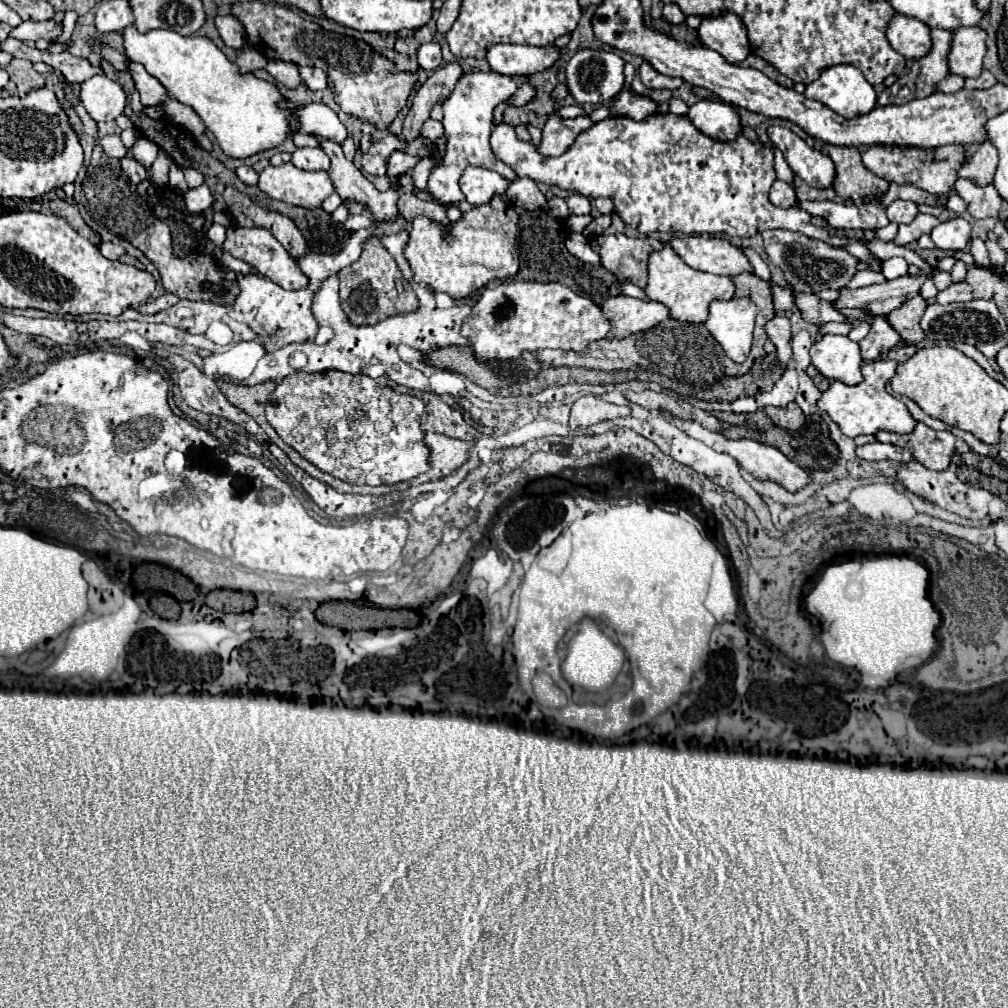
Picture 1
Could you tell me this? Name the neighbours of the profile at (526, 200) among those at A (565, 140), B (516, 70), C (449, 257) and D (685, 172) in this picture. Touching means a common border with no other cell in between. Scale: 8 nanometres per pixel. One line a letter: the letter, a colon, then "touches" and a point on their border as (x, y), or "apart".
A: apart
B: apart
C: touches (508, 200)
D: touches (528, 177)

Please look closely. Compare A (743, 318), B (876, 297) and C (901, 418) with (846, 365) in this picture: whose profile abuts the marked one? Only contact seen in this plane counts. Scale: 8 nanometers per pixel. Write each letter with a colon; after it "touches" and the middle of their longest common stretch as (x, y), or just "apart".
A: apart
B: apart
C: touches (852, 384)

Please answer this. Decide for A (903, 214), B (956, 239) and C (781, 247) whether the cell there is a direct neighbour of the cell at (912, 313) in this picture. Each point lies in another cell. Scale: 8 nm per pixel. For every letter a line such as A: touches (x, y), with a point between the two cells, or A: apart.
A: apart
B: apart
C: apart

